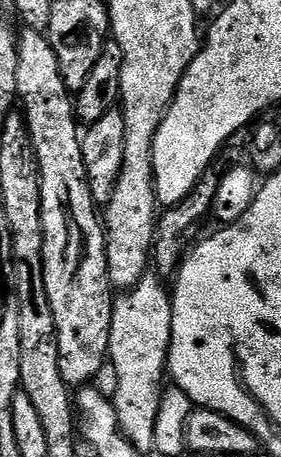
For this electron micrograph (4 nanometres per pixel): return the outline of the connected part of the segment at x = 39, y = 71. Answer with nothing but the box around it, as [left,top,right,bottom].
[17,30,113,389]

